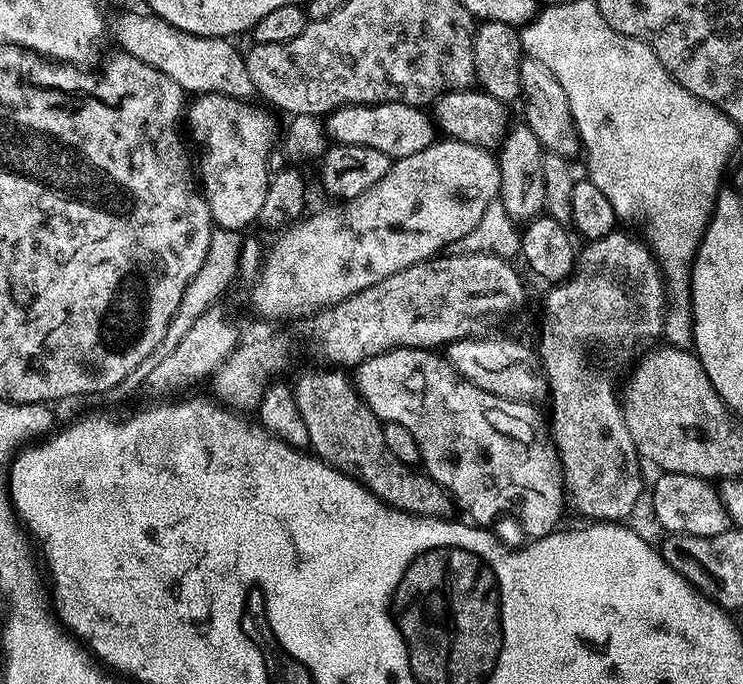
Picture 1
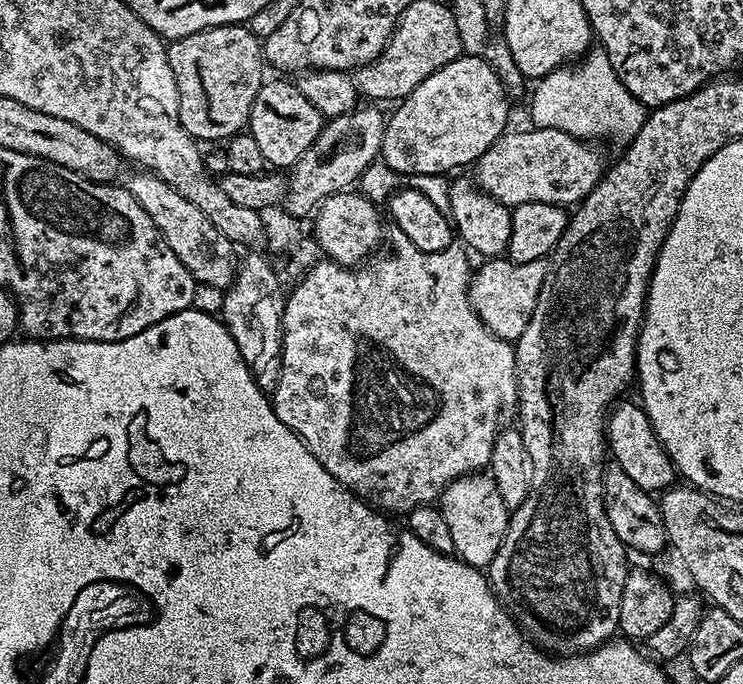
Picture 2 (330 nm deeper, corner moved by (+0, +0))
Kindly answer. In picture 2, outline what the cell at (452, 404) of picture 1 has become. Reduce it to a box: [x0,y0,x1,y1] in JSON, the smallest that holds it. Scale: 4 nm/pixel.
[438,474,510,569]

